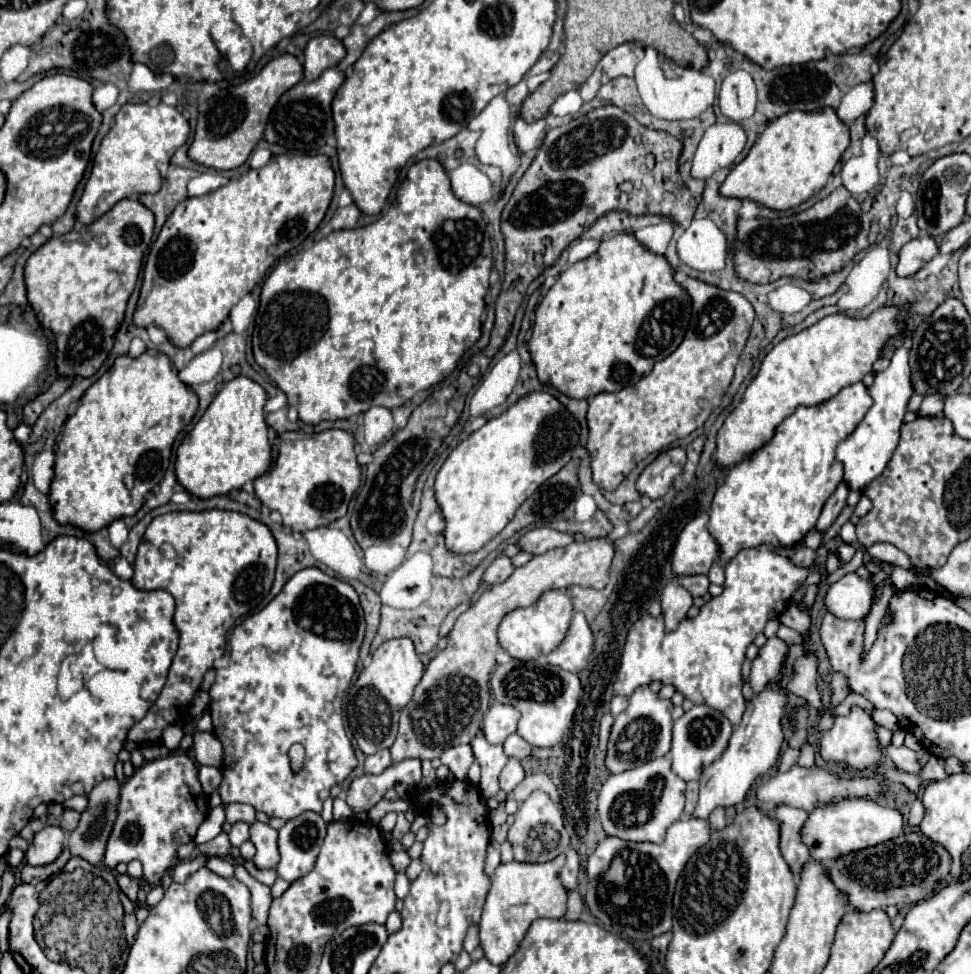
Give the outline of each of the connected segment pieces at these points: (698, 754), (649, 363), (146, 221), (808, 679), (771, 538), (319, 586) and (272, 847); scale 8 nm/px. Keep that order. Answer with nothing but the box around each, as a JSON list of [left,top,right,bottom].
[[671,704,733,782],[529,234,689,398],[25,198,155,376],[787,652,823,712],[707,382,873,585],[209,568,365,820],[249,822,279,868]]

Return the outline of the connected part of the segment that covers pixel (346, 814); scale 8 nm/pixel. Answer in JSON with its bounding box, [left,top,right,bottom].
[333,796,353,820]

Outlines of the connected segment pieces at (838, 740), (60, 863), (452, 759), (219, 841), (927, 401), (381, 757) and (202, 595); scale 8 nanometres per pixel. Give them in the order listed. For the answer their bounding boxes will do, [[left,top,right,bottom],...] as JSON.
[[821,706,879,770],[21,848,71,884],[441,744,475,782],[197,832,231,858],[919,394,943,416],[365,750,393,774],[129,510,277,744]]

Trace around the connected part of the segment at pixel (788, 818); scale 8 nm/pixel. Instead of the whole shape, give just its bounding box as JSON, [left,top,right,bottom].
[773,804,809,874]

